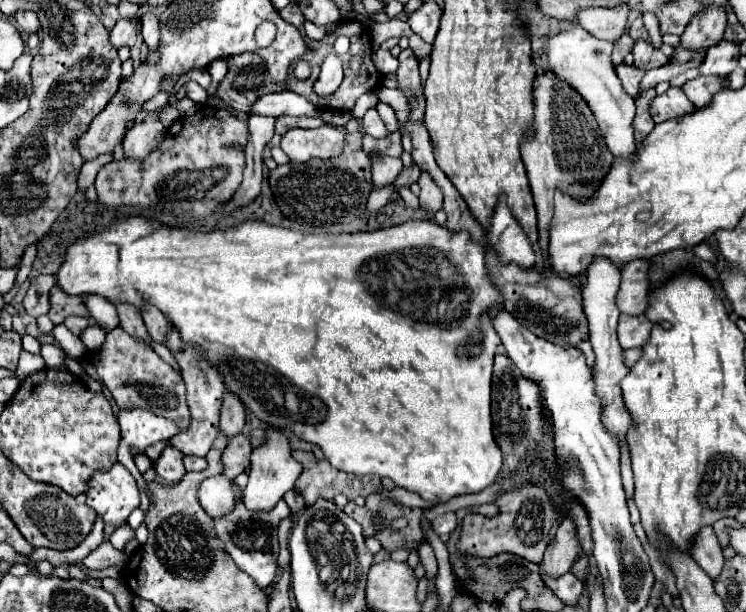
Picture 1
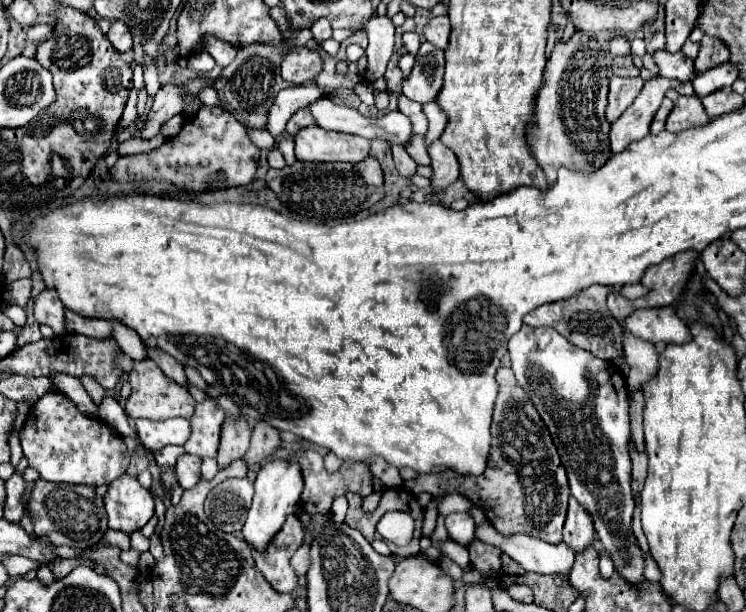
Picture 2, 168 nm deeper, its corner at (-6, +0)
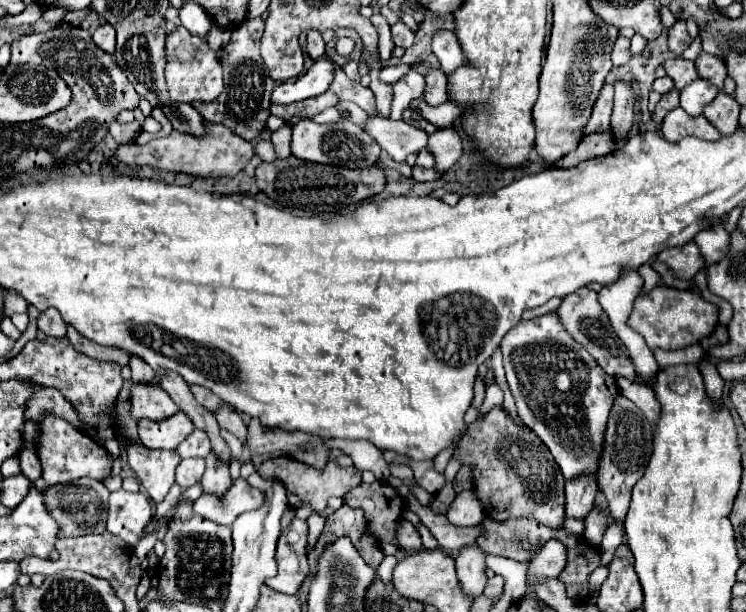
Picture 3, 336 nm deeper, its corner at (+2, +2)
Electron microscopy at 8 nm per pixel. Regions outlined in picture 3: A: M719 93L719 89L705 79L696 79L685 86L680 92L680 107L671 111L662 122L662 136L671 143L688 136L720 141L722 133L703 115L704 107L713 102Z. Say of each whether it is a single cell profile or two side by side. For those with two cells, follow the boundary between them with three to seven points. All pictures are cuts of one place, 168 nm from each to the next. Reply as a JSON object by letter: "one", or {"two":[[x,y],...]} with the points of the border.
{"A":{"two":[[680,105],[691,116],[702,115]]}}

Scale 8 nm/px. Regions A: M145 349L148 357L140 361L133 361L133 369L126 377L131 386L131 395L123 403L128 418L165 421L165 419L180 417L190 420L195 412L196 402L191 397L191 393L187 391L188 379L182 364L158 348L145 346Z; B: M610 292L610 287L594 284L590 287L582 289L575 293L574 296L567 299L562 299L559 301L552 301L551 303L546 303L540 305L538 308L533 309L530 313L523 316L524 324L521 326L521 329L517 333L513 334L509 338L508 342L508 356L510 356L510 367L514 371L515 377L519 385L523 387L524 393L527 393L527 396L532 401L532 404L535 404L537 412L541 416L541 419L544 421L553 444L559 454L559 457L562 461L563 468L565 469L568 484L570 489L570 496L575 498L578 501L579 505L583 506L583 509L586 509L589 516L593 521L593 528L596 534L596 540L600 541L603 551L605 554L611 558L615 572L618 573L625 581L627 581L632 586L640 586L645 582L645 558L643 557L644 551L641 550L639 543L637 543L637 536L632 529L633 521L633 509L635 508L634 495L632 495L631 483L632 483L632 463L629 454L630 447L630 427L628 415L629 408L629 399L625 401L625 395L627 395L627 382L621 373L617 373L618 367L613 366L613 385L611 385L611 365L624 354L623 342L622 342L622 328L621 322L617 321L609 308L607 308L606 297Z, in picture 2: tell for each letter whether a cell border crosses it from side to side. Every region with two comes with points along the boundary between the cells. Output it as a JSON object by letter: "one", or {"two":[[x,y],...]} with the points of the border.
{"A":{"two":[[148,355],[168,377],[185,388]]},"B":{"two":[[524,324],[530,326],[550,326],[577,346],[612,363]]}}

